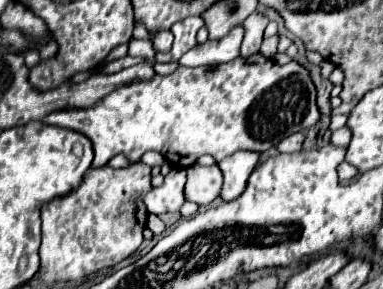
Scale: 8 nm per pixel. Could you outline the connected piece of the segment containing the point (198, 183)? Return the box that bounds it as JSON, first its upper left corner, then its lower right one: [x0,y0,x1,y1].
[185,164,223,206]

